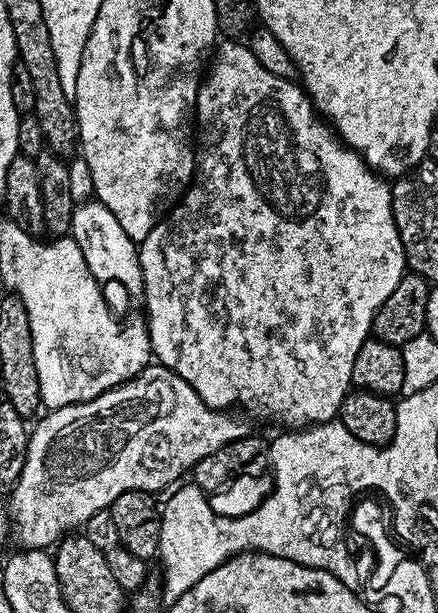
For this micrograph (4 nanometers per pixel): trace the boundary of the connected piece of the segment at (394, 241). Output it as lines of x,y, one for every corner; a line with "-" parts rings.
233,38
222,39
216,45
211,60
214,64
208,65
201,89
197,91
193,183
168,215
158,219
151,234
147,234
147,238
139,244
149,347
156,363
169,368
183,382
191,385
208,408
233,410
238,404
257,416
278,420
289,430
327,424
338,419
343,398
351,391
355,354
359,354
359,346
370,339
375,314
383,302
391,298
391,290
399,286
407,272
403,242
392,217
390,185
365,165
360,152
354,152
342,142
314,108
313,101
300,83
290,78
279,78
271,74
271,70
263,70
263,62
255,58
248,43

